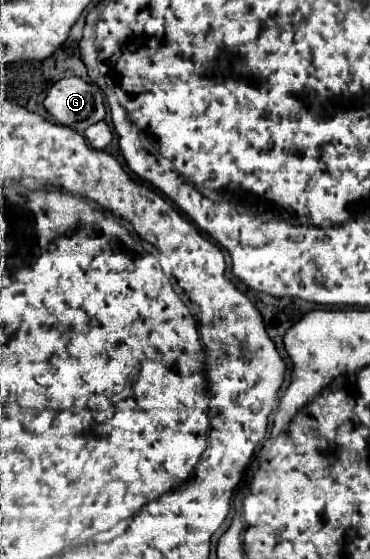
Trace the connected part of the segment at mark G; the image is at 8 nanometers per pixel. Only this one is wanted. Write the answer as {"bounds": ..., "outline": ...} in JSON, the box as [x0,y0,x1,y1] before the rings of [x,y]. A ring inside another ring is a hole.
{"bounds":[45,77,107,133],"outline":[[[79,77],[57,81],[45,97],[45,109],[57,119],[57,123],[73,127],[79,133],[107,115],[101,89]]]}

